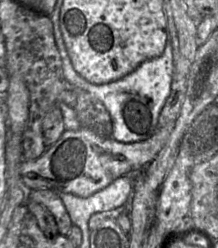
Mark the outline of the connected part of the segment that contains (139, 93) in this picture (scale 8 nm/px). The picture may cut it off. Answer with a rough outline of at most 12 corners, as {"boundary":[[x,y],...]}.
{"boundary":[[54,33],[67,89],[100,100],[112,138],[149,139],[171,91],[173,49],[125,77],[93,84]]}

